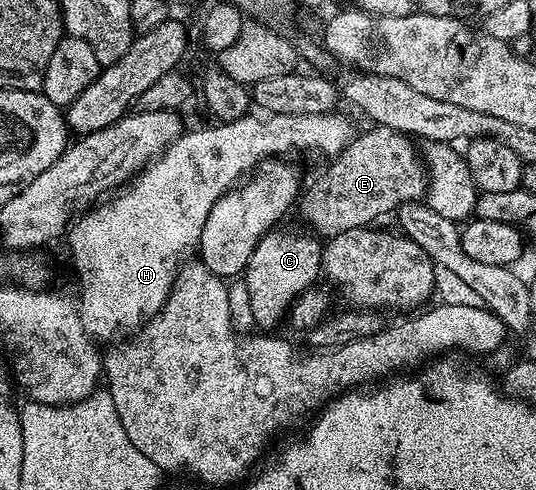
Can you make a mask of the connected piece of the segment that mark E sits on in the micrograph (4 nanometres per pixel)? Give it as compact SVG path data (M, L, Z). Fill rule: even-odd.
M374 125L368 129L370 130L359 132L352 138L348 146L333 158L333 164L324 175L307 194L303 194L302 215L309 221L312 227L310 229L321 238L327 239L348 229L369 226L376 221L378 215L395 212L402 203L419 202L426 194L428 176L417 146L412 145L413 140L402 132L387 127Z

